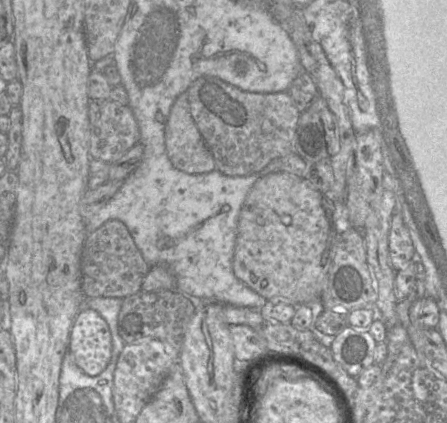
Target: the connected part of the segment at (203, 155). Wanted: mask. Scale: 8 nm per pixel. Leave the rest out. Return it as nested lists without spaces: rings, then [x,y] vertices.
[[[187,91],[174,101],[165,127],[167,155],[172,165],[187,174],[203,174],[215,169],[215,161],[195,124]]]

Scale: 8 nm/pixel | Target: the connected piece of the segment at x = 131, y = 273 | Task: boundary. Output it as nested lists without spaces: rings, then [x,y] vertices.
[[[109,220],[87,235],[81,258],[82,292],[84,298],[126,298],[141,291],[150,267],[134,243],[124,223]]]

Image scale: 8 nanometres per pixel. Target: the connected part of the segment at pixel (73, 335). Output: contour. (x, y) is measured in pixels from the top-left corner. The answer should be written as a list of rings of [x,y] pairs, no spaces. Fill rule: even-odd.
[[[87,306],[80,309],[70,331],[69,351],[76,365],[90,377],[107,367],[112,355],[112,335],[97,311]]]

